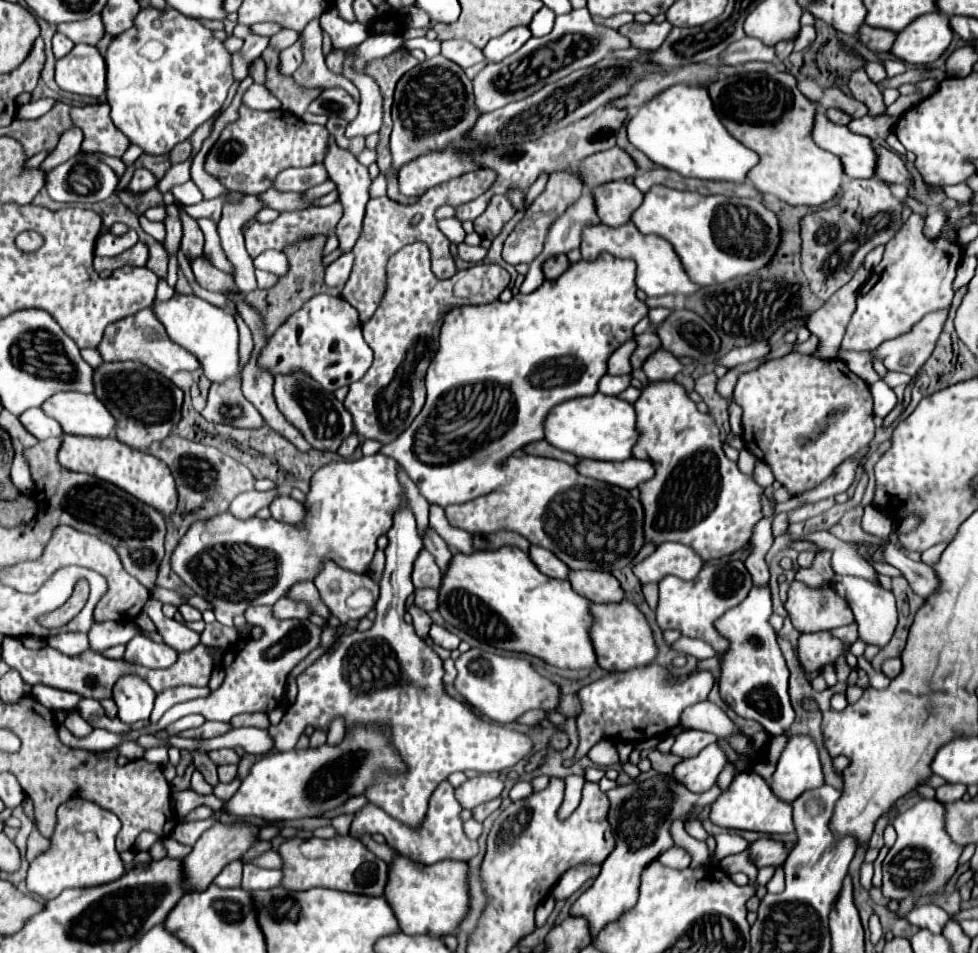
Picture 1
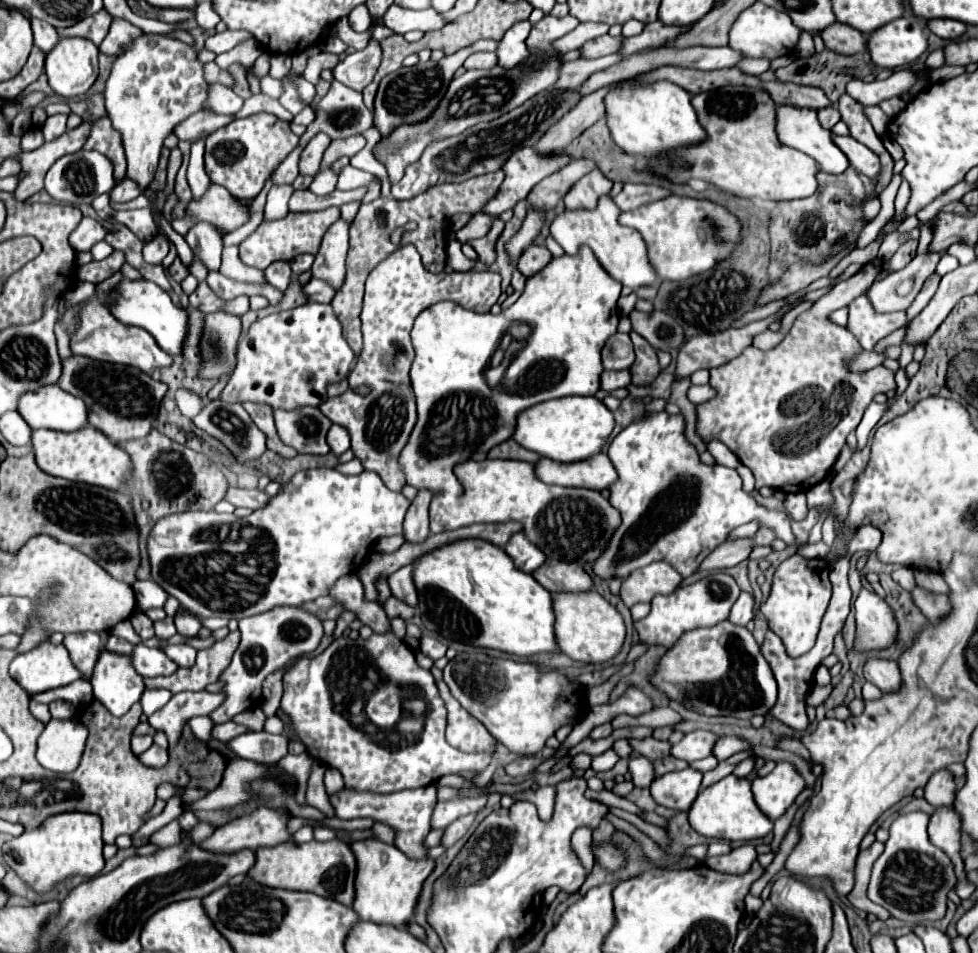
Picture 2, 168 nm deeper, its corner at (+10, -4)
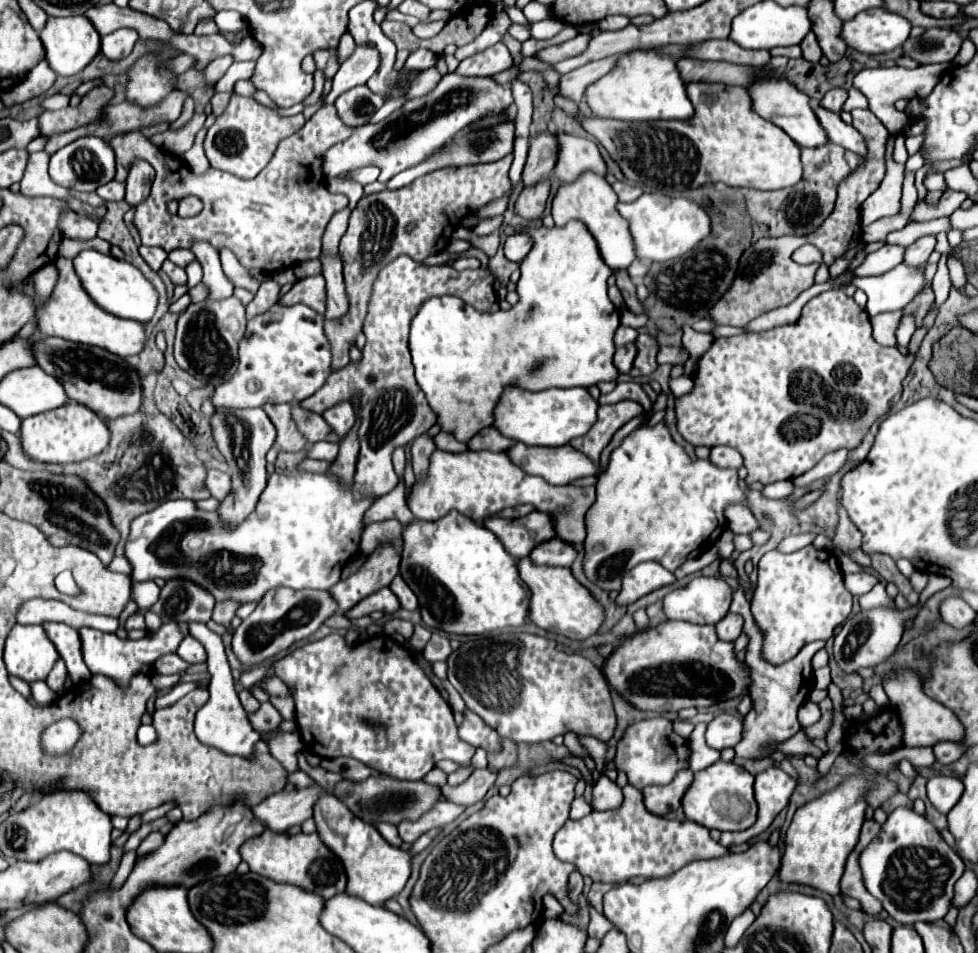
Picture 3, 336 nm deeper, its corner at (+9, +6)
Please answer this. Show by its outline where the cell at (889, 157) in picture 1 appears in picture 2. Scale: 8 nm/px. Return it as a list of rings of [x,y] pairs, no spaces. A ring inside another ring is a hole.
[[[832,135],[836,147],[842,149],[842,153],[848,157],[850,165],[862,173],[862,175],[868,175],[872,179],[878,177],[878,171],[880,171],[880,159],[874,151],[870,151],[866,145],[858,143],[856,139],[852,137],[838,137],[838,135]]]

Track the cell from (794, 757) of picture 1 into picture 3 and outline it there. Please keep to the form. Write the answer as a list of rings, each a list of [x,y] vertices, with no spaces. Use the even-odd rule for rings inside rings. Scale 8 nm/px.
[[[771,767],[771,769],[763,771],[763,773],[759,773],[755,777],[755,799],[759,803],[757,823],[753,827],[745,829],[745,831],[721,833],[719,843],[725,845],[725,847],[741,845],[745,841],[751,841],[759,833],[763,833],[771,825],[775,815],[783,807],[787,807],[789,797],[793,795],[795,787],[797,787],[797,779],[789,777],[779,767]]]

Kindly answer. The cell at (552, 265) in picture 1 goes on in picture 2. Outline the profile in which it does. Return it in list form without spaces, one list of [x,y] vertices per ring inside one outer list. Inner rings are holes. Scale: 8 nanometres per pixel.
[[[530,245],[526,251],[522,251],[522,255],[518,257],[518,271],[524,277],[532,277],[534,273],[538,273],[542,267],[548,265],[548,261],[552,259],[550,251],[546,247],[538,247],[538,245]]]

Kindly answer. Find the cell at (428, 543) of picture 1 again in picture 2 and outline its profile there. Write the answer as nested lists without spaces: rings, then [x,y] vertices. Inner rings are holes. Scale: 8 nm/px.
[[[418,491],[414,501],[408,507],[406,519],[404,519],[404,537],[406,541],[418,543],[424,541],[430,535],[428,527],[428,505],[430,505],[430,491]]]

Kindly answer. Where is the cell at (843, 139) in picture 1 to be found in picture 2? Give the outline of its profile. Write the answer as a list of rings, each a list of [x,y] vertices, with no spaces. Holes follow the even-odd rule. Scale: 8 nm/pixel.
[[[778,105],[778,111],[776,111],[776,135],[778,135],[780,143],[784,143],[784,145],[788,145],[792,149],[798,149],[798,151],[810,155],[818,163],[820,171],[838,175],[838,173],[844,173],[848,169],[848,165],[850,165],[848,159],[846,159],[846,155],[834,145],[832,133],[818,123],[818,117],[816,117],[814,109],[806,111],[806,109],[800,109],[800,107]]]

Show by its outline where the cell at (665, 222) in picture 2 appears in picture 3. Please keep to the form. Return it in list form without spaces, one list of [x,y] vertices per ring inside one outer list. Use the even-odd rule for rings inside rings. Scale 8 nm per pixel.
[[[643,193],[633,203],[619,203],[617,211],[631,223],[631,235],[635,237],[637,257],[643,257],[651,263],[677,259],[697,247],[711,233],[711,217],[707,215],[707,211],[685,197]]]

